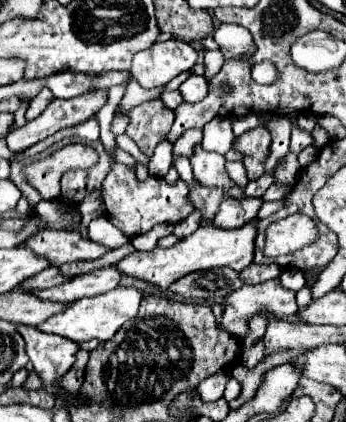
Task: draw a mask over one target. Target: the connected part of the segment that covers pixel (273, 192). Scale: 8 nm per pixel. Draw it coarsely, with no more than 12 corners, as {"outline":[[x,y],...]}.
{"outline":[[273,183],[263,199],[275,201],[291,191],[291,185]]}

